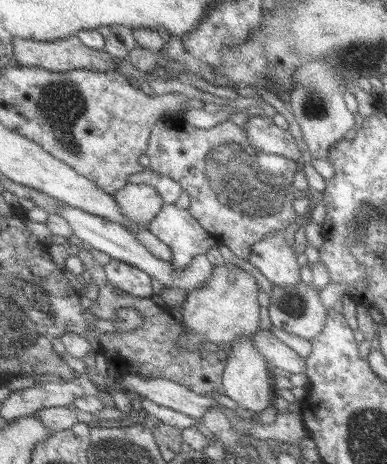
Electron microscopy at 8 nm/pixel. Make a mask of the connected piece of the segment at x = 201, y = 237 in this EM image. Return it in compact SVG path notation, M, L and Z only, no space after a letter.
M162 204L146 229L169 247L171 260L167 263L175 271L187 267L193 257L217 247L216 239L209 236L186 209L174 204Z

